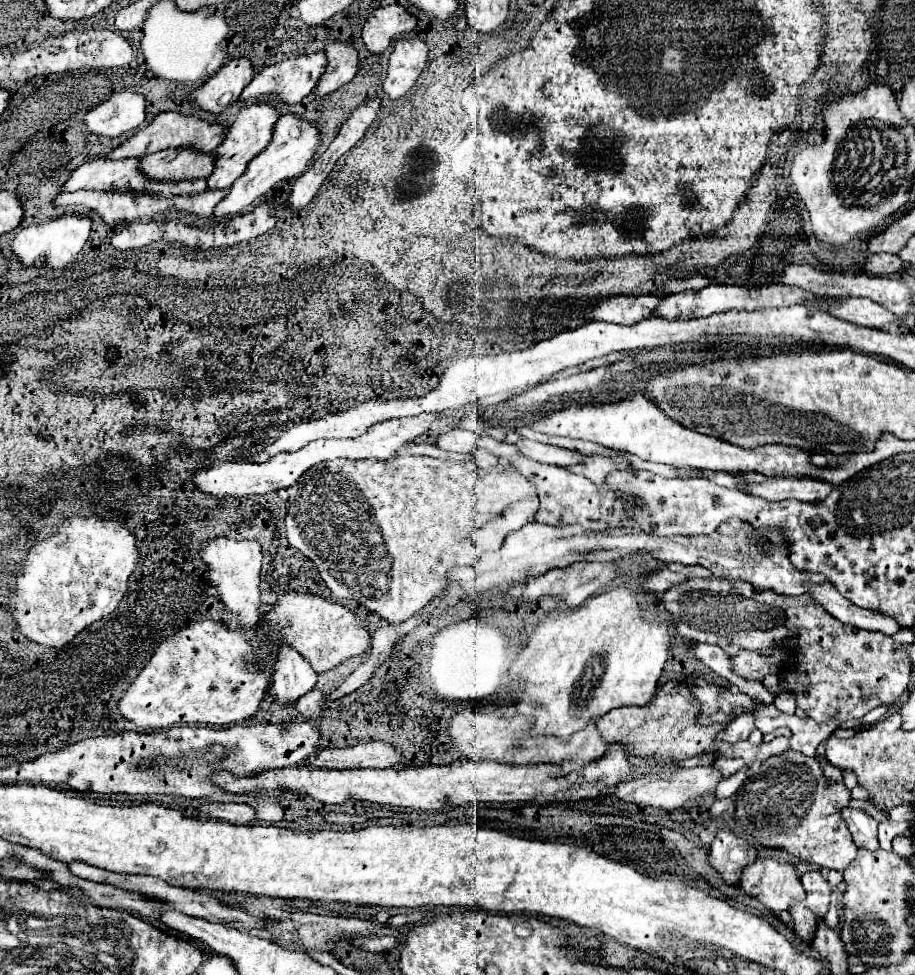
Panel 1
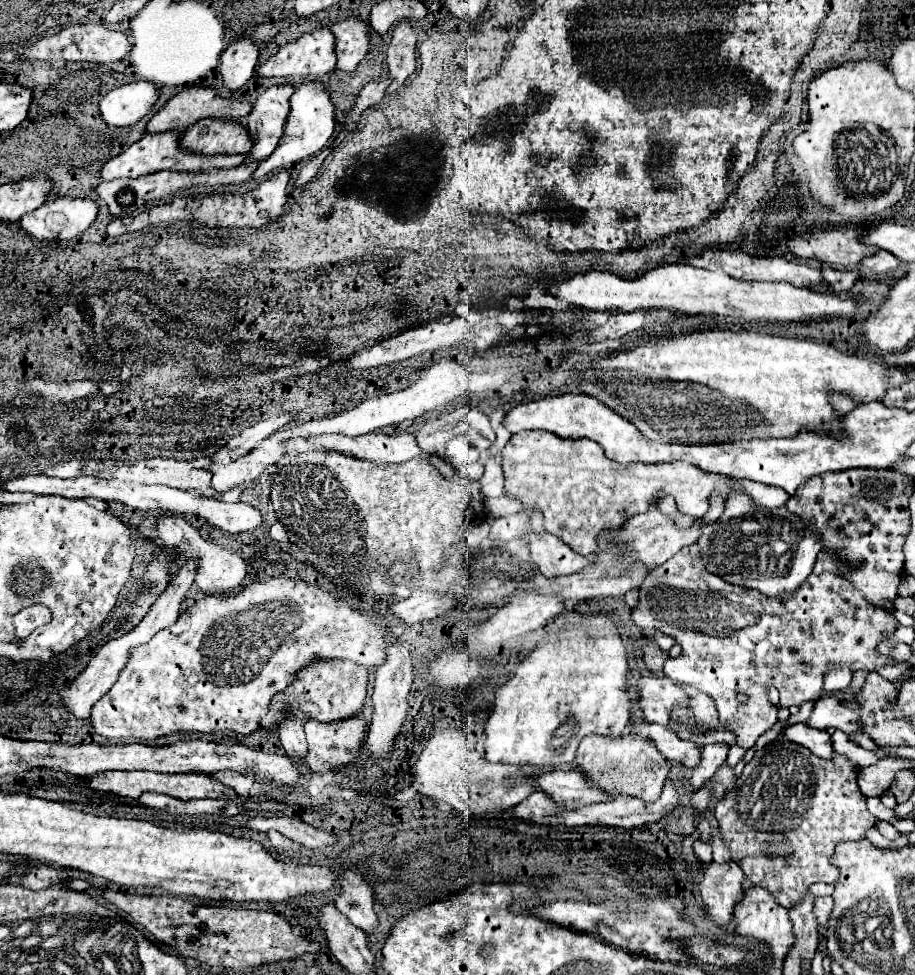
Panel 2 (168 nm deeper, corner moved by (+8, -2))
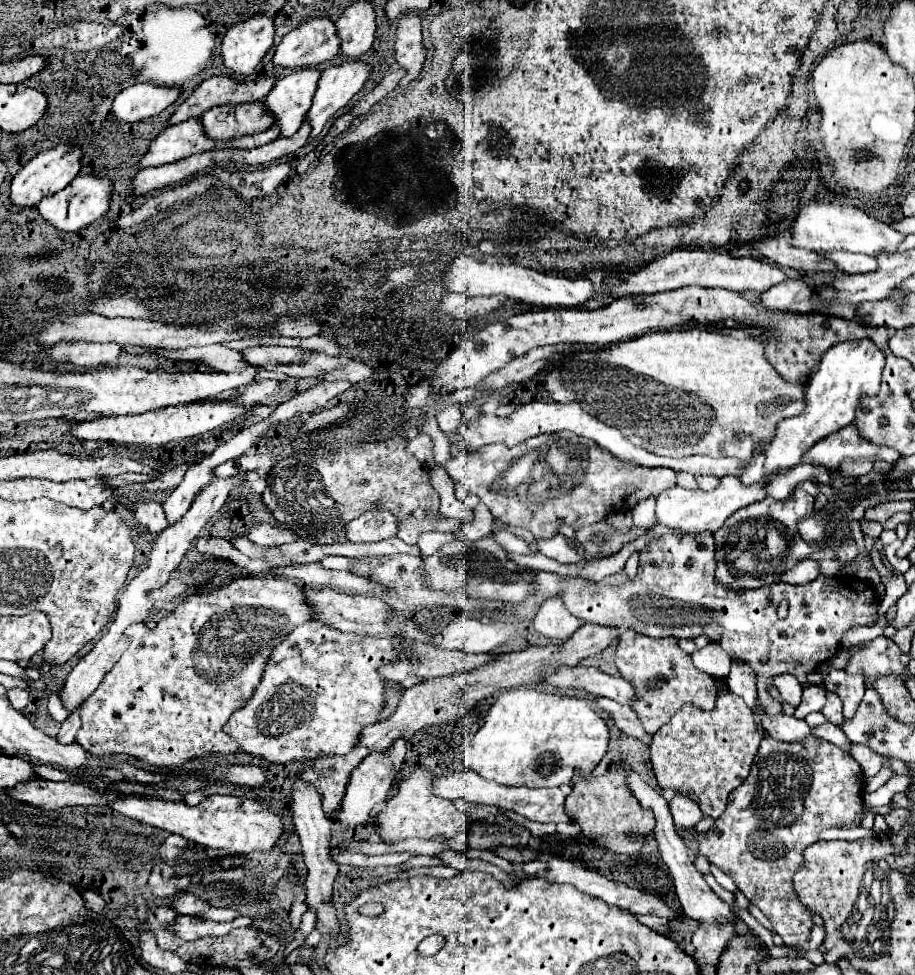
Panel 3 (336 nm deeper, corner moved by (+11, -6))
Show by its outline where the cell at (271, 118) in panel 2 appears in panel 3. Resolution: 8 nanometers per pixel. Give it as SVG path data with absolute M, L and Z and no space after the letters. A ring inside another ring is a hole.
M303 68L281 78L267 96L267 108L275 114L275 124L281 128L281 136L291 136L303 124L313 94L317 90L321 70Z

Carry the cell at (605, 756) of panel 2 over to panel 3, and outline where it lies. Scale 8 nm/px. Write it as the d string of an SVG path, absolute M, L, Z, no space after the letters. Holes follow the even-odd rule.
M615 766L595 780L575 778L573 792L565 802L565 812L575 824L579 824L581 836L593 842L593 846L609 848L615 854L639 852L645 842L645 838L639 836L647 836L655 830L655 816L651 816L651 810L639 808L639 802L625 786L625 774L627 770L623 770L623 766Z

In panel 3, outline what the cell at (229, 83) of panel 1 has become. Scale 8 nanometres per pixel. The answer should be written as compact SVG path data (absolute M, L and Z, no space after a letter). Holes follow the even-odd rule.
M259 12L247 20L231 26L221 42L225 66L233 72L251 76L273 44L275 22L271 16Z

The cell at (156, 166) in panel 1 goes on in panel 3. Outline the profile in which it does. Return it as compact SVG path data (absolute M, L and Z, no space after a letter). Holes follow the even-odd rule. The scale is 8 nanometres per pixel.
M245 102L245 104L225 104L207 110L201 116L207 136L231 138L231 136L245 136L267 130L275 124L275 116L267 110L265 102Z

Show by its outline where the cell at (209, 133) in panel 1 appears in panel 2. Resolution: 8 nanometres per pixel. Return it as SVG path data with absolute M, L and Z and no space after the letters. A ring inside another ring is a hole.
M188 88L188 90L182 90L180 94L176 94L172 100L168 100L154 116L152 120L148 122L146 126L146 132L184 132L190 128L190 124L196 124L198 120L202 118L220 118L220 120L234 120L234 122L244 122L244 118L250 114L250 104L242 98L242 100L236 100L236 98L230 98L230 100L224 100L218 96L216 90L212 88Z

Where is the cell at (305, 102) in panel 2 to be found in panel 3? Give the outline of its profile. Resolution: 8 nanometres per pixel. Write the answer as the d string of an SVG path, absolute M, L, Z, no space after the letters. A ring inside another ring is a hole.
M349 60L339 66L331 66L323 70L317 92L313 96L311 110L307 112L307 120L313 124L311 140L319 136L325 122L363 88L367 78L371 76L371 66L361 60Z

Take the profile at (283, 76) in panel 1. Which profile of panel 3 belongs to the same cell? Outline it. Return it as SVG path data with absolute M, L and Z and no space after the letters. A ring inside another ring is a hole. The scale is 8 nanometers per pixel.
M309 18L279 42L273 64L283 68L309 68L331 60L339 52L337 28L329 18Z

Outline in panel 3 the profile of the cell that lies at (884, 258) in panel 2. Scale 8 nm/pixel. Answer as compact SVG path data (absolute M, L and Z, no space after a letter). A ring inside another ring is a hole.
M819 252L827 260L835 262L839 270L845 274L857 274L857 272L873 272L877 268L877 260L871 256L863 254L853 254L853 252Z

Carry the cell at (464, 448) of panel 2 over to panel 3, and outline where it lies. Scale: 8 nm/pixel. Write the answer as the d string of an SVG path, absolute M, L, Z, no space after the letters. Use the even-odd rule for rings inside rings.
M449 404L449 406L443 406L439 412L437 412L437 422L439 422L439 428L447 434L455 432L455 428L459 426L461 422L461 410L455 406L455 404Z

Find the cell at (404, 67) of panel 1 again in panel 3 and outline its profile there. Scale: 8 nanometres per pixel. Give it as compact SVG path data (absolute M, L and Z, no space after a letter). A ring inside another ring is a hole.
M413 12L405 14L397 26L395 58L407 70L407 76L401 80L401 86L415 80L425 62L425 46L421 34L421 18Z

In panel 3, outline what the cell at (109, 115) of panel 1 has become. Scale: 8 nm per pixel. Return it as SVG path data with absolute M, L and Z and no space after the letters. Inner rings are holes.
M143 82L121 90L113 100L113 114L121 122L139 122L159 114L181 96L179 88Z

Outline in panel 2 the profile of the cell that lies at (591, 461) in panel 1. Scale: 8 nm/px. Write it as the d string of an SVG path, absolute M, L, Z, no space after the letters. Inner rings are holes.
M518 432L518 434L512 434L512 438L508 440L508 444L502 450L502 458L504 458L506 492L510 496L518 498L520 502L524 502L526 506L540 508L542 514L544 514L544 528L550 534L562 538L574 552L578 552L582 556L596 552L596 536L598 536L600 530L616 528L616 526L624 524L630 516L648 512L650 504L656 502L656 496L658 496L658 500L662 500L666 494L674 496L680 512L690 514L690 516L698 516L698 518L708 512L712 492L720 492L724 496L724 500L728 500L736 492L734 490L736 484L740 484L740 488L742 488L740 492L750 496L754 500L754 504L758 504L758 508L778 508L790 498L790 494L784 492L782 488L702 472L700 468L694 468L692 464L682 464L682 462L678 462L678 464L642 464L642 462L620 464L620 462L606 458L602 446L596 444L594 440L588 440L588 438L562 440L562 438L554 436L552 432Z

